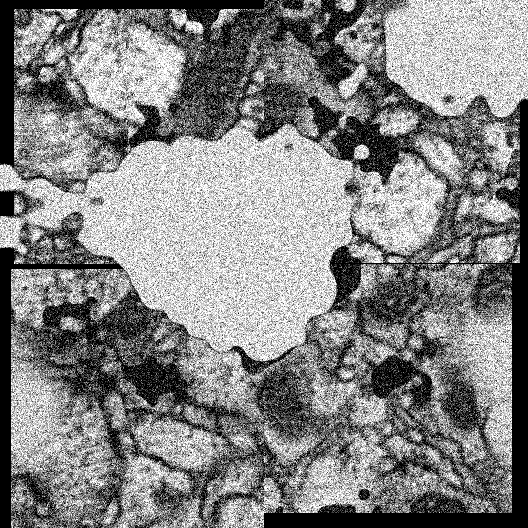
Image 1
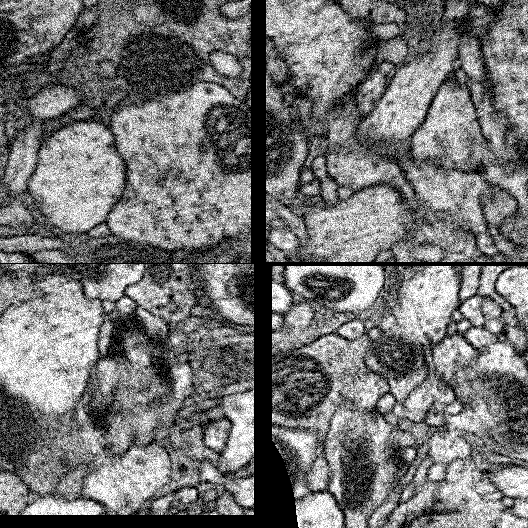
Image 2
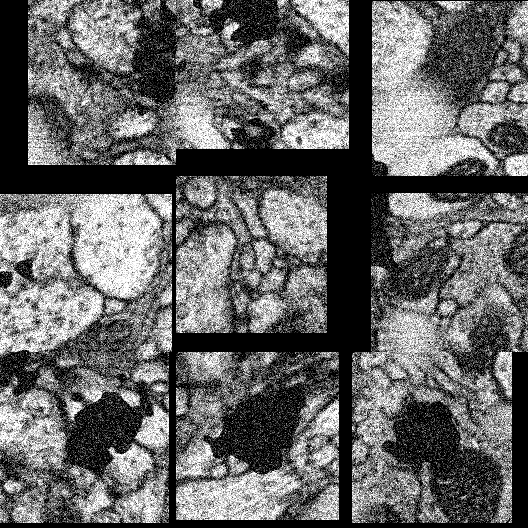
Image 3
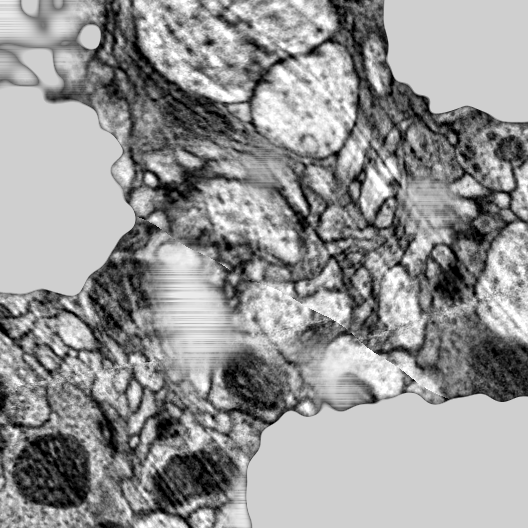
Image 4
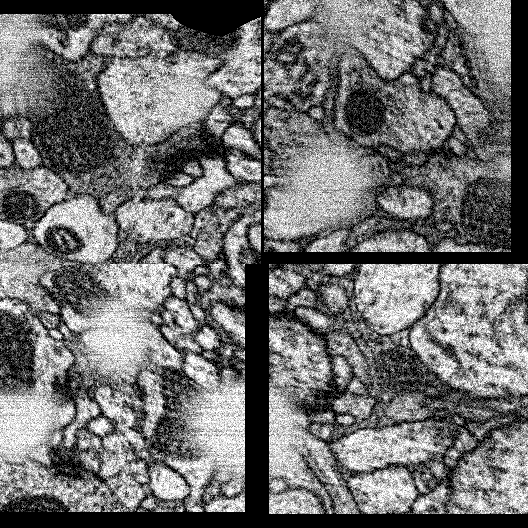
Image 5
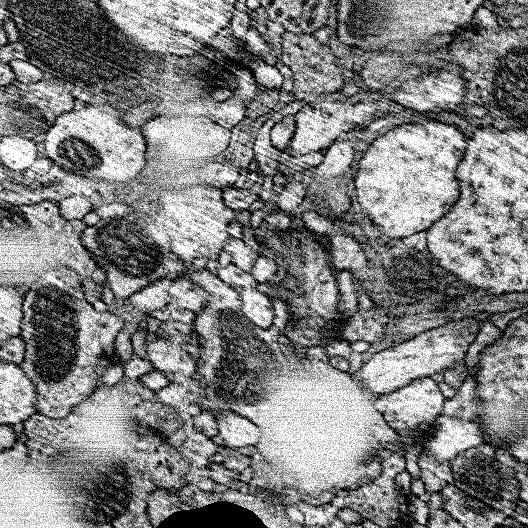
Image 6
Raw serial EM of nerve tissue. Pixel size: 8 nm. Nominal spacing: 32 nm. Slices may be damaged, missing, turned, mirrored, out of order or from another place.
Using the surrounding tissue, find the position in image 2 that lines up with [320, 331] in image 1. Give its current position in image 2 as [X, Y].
[456, 359]

